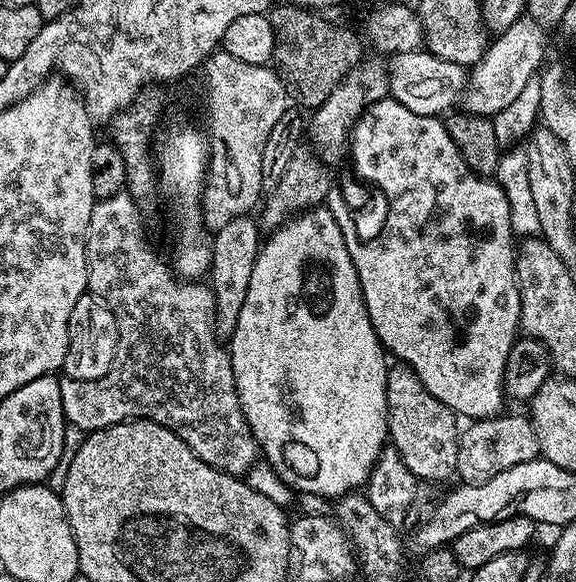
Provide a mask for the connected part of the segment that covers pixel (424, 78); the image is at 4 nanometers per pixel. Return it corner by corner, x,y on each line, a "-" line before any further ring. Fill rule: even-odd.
424,48
394,54
388,59
387,65
391,97
403,104
403,108
411,108
411,112
441,116
452,111
456,102
458,105
462,101
467,85
467,70
464,66
451,64
451,60
439,60
439,56
430,54

